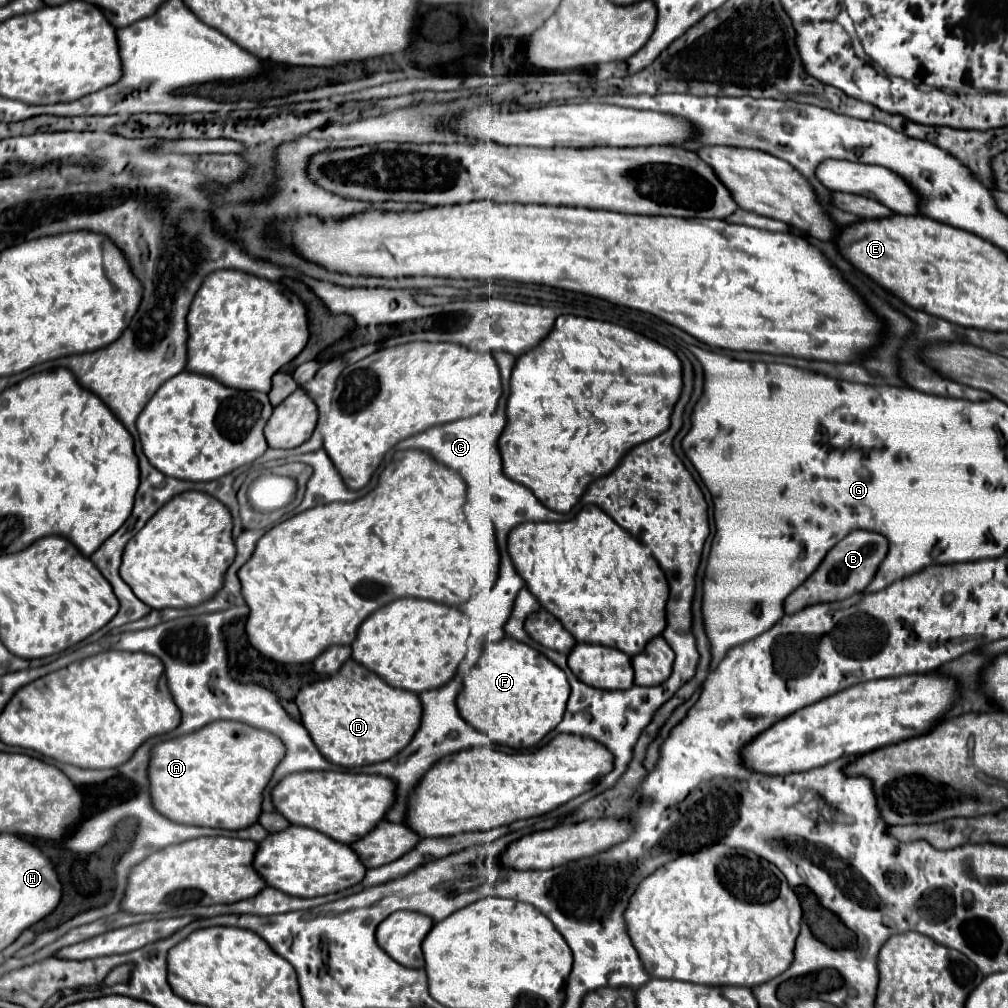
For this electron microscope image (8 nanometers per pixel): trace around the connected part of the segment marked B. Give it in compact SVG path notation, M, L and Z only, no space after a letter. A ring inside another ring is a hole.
M851 531L845 539L841 539L821 561L817 571L785 599L785 613L795 613L807 605L813 603L825 603L825 601L839 601L847 599L859 591L865 591L865 587L875 577L881 561L887 555L887 539L881 533L875 531Z

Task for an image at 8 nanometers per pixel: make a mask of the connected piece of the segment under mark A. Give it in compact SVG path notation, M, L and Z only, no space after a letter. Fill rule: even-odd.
M215 721L191 735L161 741L149 765L153 807L175 823L231 831L251 827L261 815L263 791L281 757L285 745L273 733L239 721Z

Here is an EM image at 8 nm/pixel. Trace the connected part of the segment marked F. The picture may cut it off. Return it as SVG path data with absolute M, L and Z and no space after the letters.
M505 637L497 643L487 643L481 657L479 657L471 673L463 679L463 689L457 697L457 707L461 717L475 729L483 731L493 743L507 745L513 749L527 749L537 745L549 731L553 731L559 721L563 719L565 705L569 699L571 687L567 683L567 677L563 669L559 669L553 661L549 661L543 653L537 649Z

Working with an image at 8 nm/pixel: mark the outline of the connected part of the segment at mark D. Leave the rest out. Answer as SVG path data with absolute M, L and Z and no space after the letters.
M353 659L345 661L335 675L303 687L295 703L321 755L341 767L361 767L395 757L413 739L423 711L419 695L387 685Z

